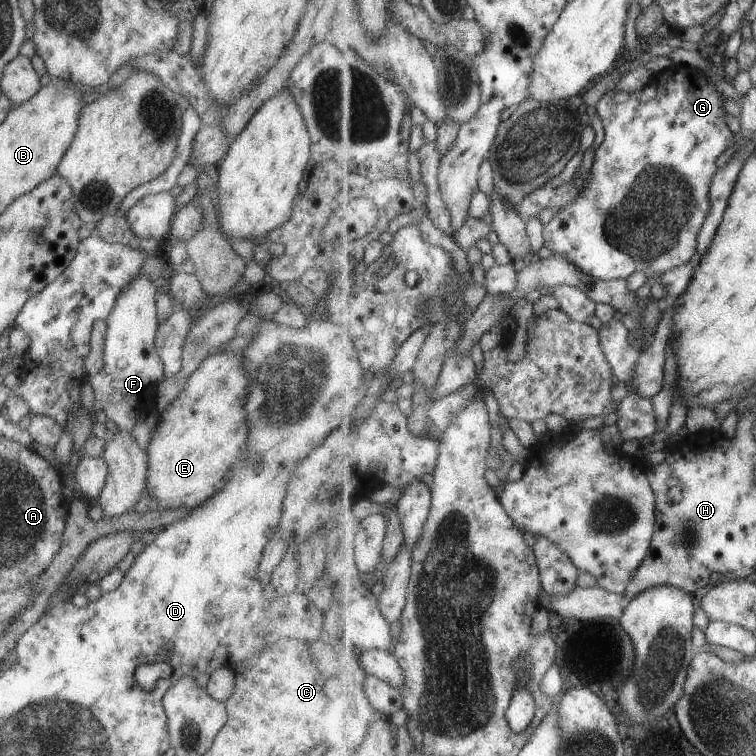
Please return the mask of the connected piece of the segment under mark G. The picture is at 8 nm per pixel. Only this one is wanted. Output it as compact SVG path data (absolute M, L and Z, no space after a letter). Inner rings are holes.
M678 63L659 71L651 76L650 80L636 91L609 91L605 93L597 106L605 137L599 148L595 151L592 164L592 177L588 180L586 187L582 190L574 203L568 204L557 210L553 218L544 226L544 244L554 253L567 255L573 264L576 264L585 274L595 278L612 281L617 279L627 280L633 272L642 271L651 275L656 269L662 272L687 264L697 252L698 238L709 213L712 211L712 184L716 174L717 158L731 146L733 132L727 124L727 112L723 110L724 96L719 88L705 74L705 71L685 63Z

